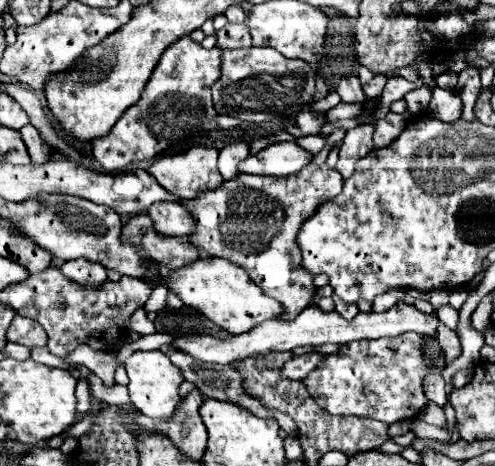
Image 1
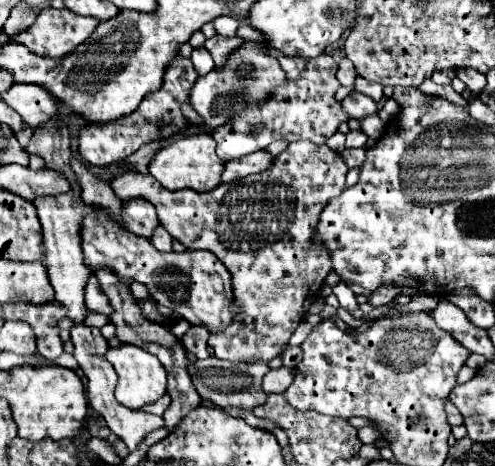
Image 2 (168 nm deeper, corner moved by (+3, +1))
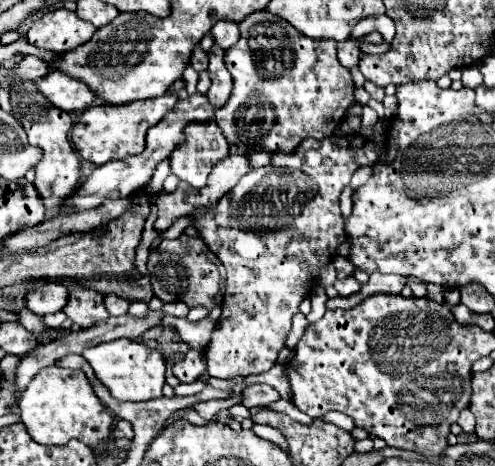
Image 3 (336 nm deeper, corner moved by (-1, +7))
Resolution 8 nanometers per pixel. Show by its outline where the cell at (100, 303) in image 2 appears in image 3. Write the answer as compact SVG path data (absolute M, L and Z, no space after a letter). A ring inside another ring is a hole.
M106 295L104 305L106 305L106 309L108 309L110 315L116 315L116 317L118 317L118 315L124 315L124 313L128 311L130 301L128 301L128 299L122 299L122 297L118 297L118 295Z

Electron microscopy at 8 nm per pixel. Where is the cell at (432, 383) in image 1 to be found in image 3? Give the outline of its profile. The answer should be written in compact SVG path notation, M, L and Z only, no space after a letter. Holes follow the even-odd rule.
M464 409L458 417L458 425L462 427L464 433L474 433L474 417L470 413L470 409Z

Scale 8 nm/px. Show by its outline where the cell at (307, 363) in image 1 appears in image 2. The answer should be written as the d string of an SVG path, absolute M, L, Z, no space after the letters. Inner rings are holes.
M278 367L278 369L270 369L266 375L264 375L264 383L262 383L262 389L266 393L284 393L288 389L288 385L292 383L292 367Z

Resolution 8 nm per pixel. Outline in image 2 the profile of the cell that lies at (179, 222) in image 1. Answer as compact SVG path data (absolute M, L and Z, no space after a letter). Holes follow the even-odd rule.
M128 199L124 201L124 205L126 207L122 211L122 219L126 223L126 231L152 239L154 229L160 225L156 207L152 207L152 203L148 203L146 199Z

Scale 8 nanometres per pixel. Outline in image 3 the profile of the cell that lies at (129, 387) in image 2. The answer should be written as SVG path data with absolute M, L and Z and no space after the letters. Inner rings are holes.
M118 339L110 343L100 343L96 347L88 347L82 351L82 357L92 365L96 377L118 401L150 401L164 395L162 387L166 383L166 363L156 349L150 349L130 339Z

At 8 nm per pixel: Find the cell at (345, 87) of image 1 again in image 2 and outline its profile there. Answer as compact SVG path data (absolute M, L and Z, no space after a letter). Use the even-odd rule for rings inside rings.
M342 59L342 61L340 61L340 67L338 67L336 77L338 77L338 81L340 81L344 87L354 87L356 69L352 67L352 61L350 61L350 59Z

